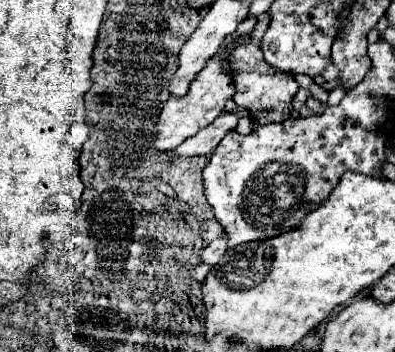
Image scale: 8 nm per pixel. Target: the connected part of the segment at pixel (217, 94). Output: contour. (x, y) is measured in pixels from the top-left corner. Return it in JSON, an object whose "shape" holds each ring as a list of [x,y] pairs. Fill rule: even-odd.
{"shape":[[[213,57],[211,61],[207,61],[203,71],[199,71],[199,75],[191,81],[189,93],[181,101],[179,99],[171,99],[171,97],[167,99],[167,103],[163,105],[163,109],[161,109],[159,117],[157,117],[155,141],[151,143],[151,147],[155,151],[159,151],[159,153],[175,149],[187,137],[195,135],[199,129],[203,129],[209,123],[213,123],[213,119],[221,115],[225,101],[231,99],[233,93],[235,93],[235,87],[231,87],[231,67],[229,67],[229,61],[225,61],[225,69],[221,69],[221,59]]]}

